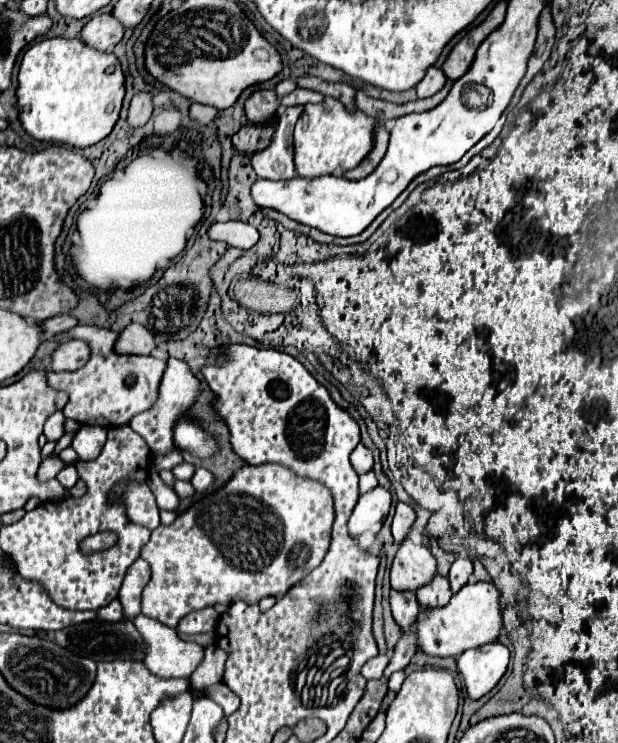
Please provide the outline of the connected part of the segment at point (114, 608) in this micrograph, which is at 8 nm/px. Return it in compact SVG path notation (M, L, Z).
M118 598L112 600L112 604L108 604L104 608L98 608L96 614L98 614L98 618L102 618L102 621L107 622L119 622L124 618L122 616L122 606L120 606L120 600Z

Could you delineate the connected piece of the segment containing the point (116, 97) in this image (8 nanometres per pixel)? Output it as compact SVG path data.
M48 38L30 46L22 58L18 70L18 116L22 128L36 140L62 142L74 148L88 148L104 140L120 114L124 98L124 74L120 62L112 52L96 52L94 48L80 44L78 38Z

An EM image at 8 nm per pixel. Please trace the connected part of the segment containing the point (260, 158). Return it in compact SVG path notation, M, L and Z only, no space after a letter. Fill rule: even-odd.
M290 106L282 108L278 118L276 132L268 148L252 154L252 168L260 178L266 180L286 180L294 178L294 150L292 150L292 132L298 116L302 114L304 106Z

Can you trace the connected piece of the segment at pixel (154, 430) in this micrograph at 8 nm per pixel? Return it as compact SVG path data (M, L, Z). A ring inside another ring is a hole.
M168 358L168 368L166 368L166 372L162 376L162 382L160 382L158 402L148 412L142 412L142 414L134 416L130 420L130 428L134 432L138 432L148 442L148 446L150 446L150 450L152 450L154 456L164 456L164 454L168 454L168 452L174 450L172 426L174 426L176 418L184 410L188 410L198 400L198 396L202 396L202 382L190 370L188 362L186 360L178 360L178 358Z

